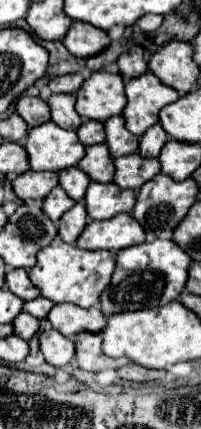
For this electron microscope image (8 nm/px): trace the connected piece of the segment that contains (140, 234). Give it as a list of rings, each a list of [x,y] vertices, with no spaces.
[[[131,213],[115,215],[107,221],[89,221],[81,237],[77,239],[77,247],[95,251],[107,249],[117,253],[129,245],[139,245],[145,241],[145,231]]]

